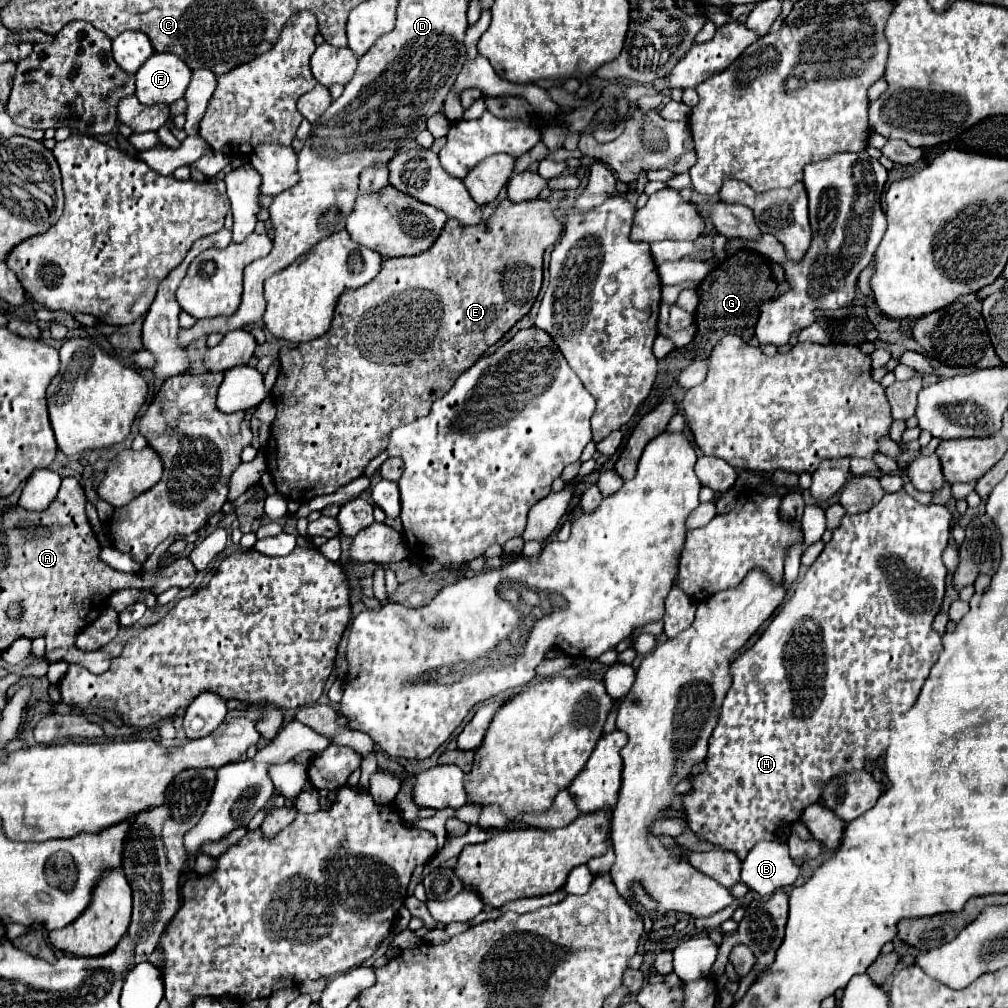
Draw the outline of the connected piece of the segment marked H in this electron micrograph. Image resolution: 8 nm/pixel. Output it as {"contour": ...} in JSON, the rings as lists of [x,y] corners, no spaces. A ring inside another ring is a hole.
{"contour":[[[904,488],[898,492],[886,492],[884,498],[870,508],[868,512],[860,514],[846,514],[840,520],[840,526],[834,530],[832,540],[824,546],[822,554],[816,558],[816,562],[808,568],[806,576],[796,586],[794,594],[788,602],[782,604],[778,614],[772,618],[770,626],[764,630],[764,634],[758,638],[758,642],[746,650],[742,656],[738,656],[732,662],[732,688],[726,694],[726,700],[720,710],[718,726],[714,728],[710,742],[708,742],[708,756],[706,756],[706,772],[692,778],[694,792],[684,794],[684,810],[688,814],[688,826],[694,834],[700,838],[722,846],[726,850],[732,850],[738,854],[738,858],[746,856],[746,852],[760,840],[776,840],[780,834],[776,832],[778,822],[784,820],[788,824],[796,822],[800,818],[800,810],[810,806],[812,802],[820,800],[820,788],[830,776],[836,776],[838,772],[850,772],[850,770],[862,770],[870,760],[878,760],[884,756],[886,750],[886,724],[880,722],[880,718],[886,718],[890,714],[906,712],[914,700],[918,698],[918,692],[924,684],[926,674],[938,660],[942,652],[942,636],[932,628],[932,622],[936,614],[940,612],[944,592],[946,592],[946,566],[942,562],[942,552],[948,546],[950,538],[950,526],[952,526],[952,512],[948,506],[940,504],[920,504],[912,496],[906,494]],[[808,618],[812,618],[820,628],[808,628]]]}

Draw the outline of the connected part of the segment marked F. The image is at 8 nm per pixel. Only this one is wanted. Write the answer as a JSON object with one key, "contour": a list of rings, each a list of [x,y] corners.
{"contour":[[[154,52],[136,72],[136,98],[146,104],[174,104],[184,96],[192,70],[170,52]]]}

